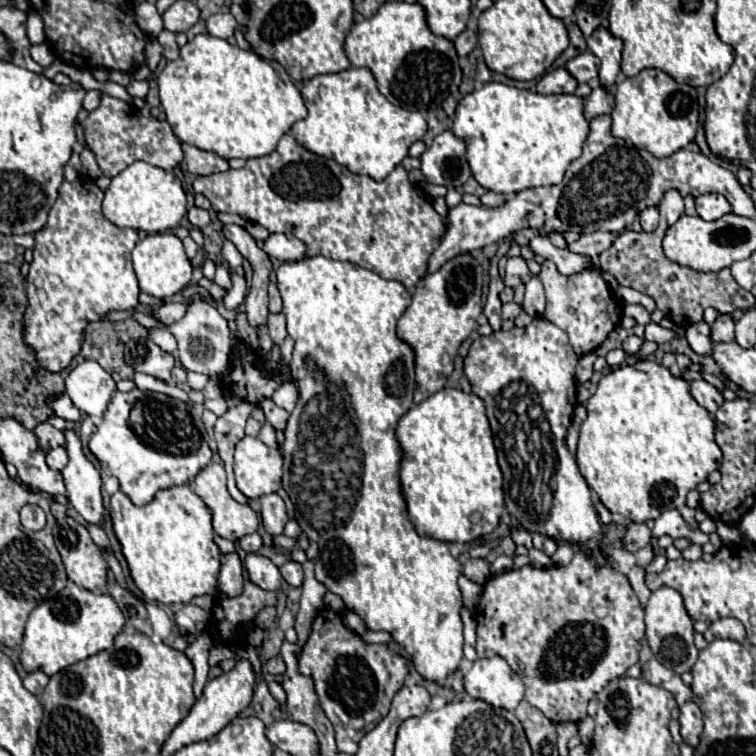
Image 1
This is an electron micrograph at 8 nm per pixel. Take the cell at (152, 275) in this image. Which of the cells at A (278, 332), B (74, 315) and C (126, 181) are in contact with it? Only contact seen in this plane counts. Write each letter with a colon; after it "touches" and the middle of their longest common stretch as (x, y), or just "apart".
A: apart
B: touches (132, 266)
C: touches (160, 232)

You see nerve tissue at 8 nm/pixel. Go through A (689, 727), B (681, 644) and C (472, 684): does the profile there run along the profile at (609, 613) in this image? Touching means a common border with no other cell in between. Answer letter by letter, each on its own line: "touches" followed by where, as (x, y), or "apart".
A: apart
B: touches (644, 622)
C: touches (510, 667)

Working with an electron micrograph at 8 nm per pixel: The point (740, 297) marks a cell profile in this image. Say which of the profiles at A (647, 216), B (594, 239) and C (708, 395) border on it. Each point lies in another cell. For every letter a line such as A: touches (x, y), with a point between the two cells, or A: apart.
A: touches (657, 225)
B: touches (607, 247)
C: apart

